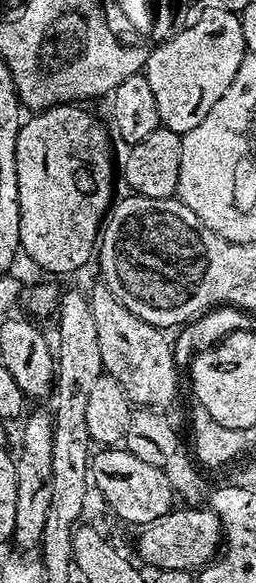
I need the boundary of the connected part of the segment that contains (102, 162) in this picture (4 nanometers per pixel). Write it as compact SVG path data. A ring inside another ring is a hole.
M58 105L47 107L44 111L36 112L33 119L26 118L21 124L21 131L17 135L17 200L19 201L19 237L20 250L25 251L45 271L53 275L69 275L84 265L95 251L95 244L99 239L99 232L103 227L103 220L111 207L109 194L113 191L113 155L109 152L109 135L101 128L101 123L93 115L88 115L81 105Z

